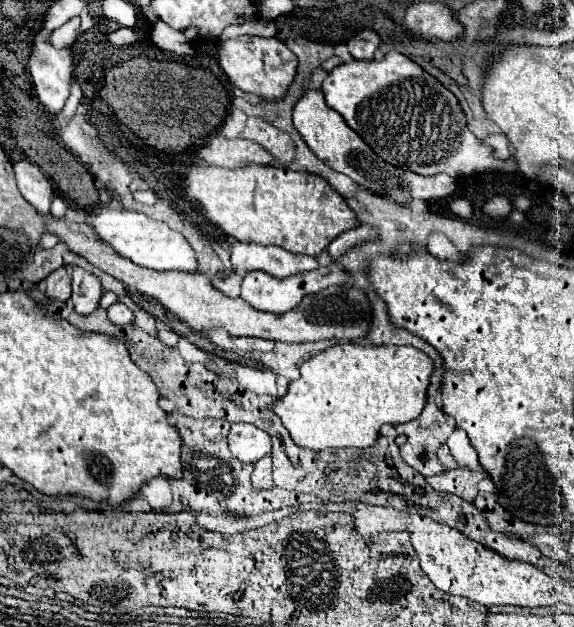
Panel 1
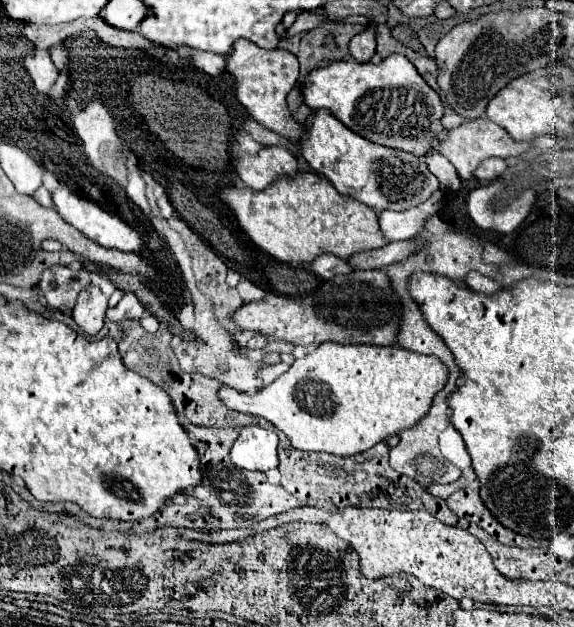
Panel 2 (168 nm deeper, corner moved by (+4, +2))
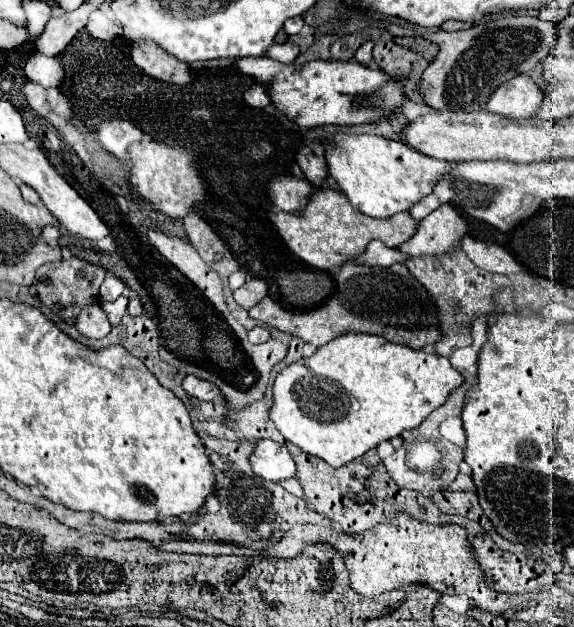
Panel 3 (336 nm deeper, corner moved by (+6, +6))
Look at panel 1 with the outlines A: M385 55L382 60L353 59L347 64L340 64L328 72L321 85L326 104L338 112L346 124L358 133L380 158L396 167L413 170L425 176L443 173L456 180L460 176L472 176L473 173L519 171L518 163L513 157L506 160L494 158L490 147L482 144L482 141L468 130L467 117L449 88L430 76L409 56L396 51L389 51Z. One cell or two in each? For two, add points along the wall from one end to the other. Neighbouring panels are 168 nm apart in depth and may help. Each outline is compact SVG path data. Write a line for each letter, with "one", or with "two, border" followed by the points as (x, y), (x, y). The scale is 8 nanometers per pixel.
A: one

